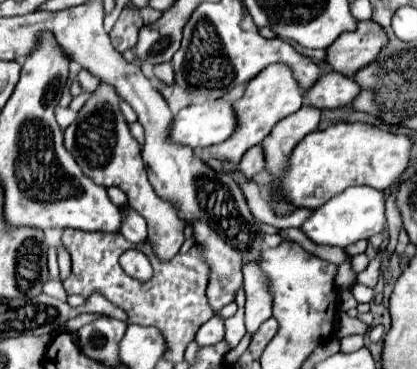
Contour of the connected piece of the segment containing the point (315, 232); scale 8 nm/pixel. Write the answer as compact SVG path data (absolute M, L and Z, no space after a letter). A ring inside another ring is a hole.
M348 187L340 195L334 195L330 201L314 209L314 213L302 223L300 231L304 231L314 243L346 247L358 239L368 239L386 227L384 201L384 191L376 191L372 187Z

